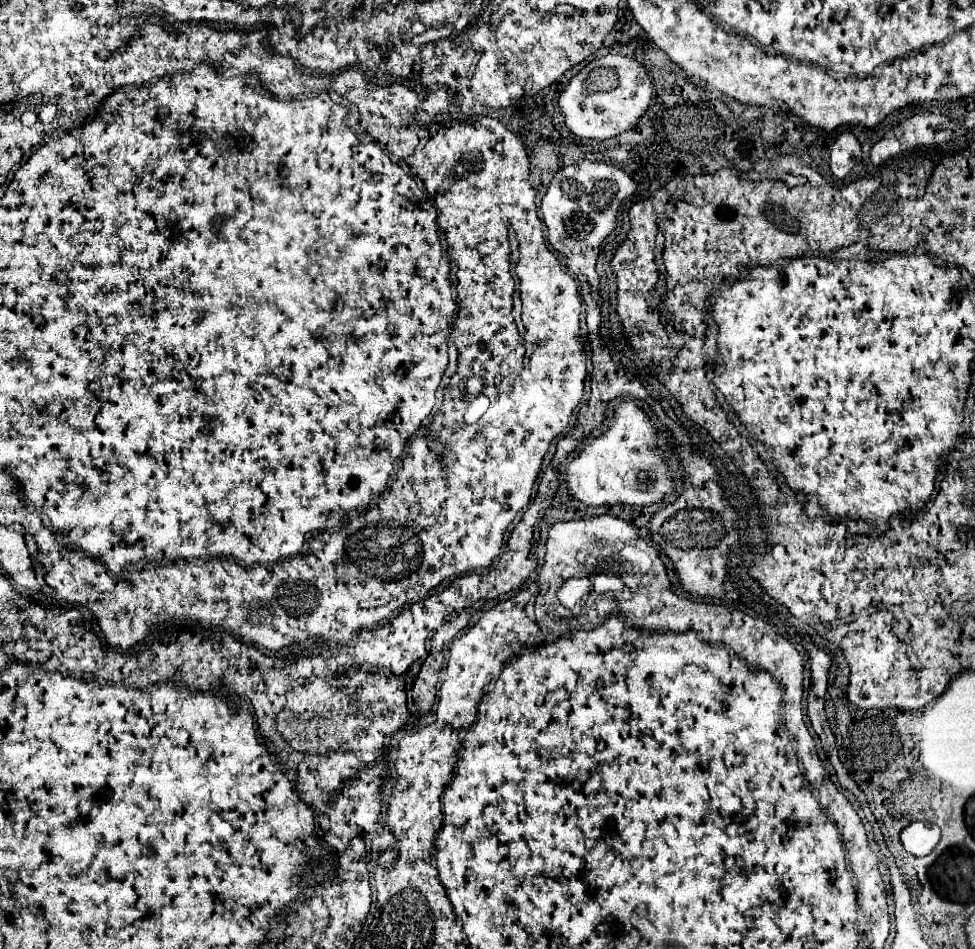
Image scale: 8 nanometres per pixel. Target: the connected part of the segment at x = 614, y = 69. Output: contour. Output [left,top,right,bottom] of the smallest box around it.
[559,55,655,141]

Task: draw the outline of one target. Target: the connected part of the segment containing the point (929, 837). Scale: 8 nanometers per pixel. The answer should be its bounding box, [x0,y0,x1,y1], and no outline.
[901,821,941,857]

